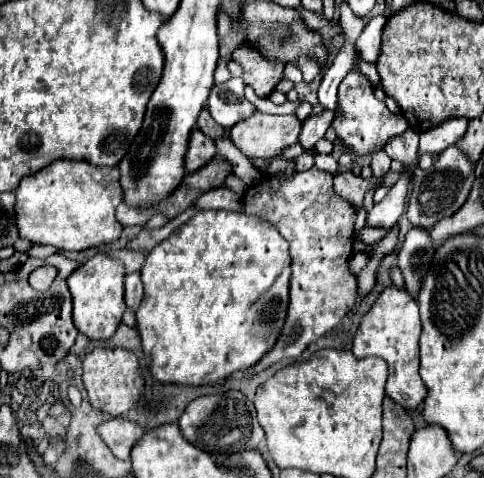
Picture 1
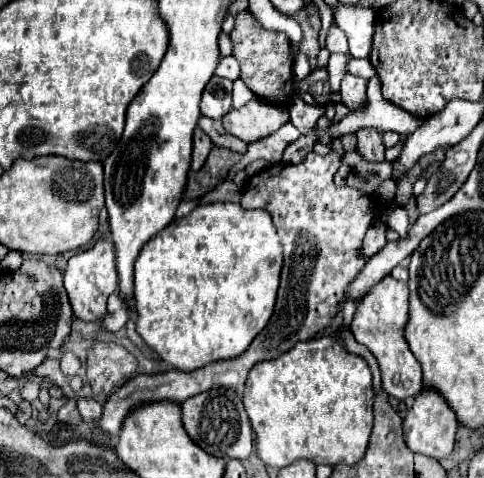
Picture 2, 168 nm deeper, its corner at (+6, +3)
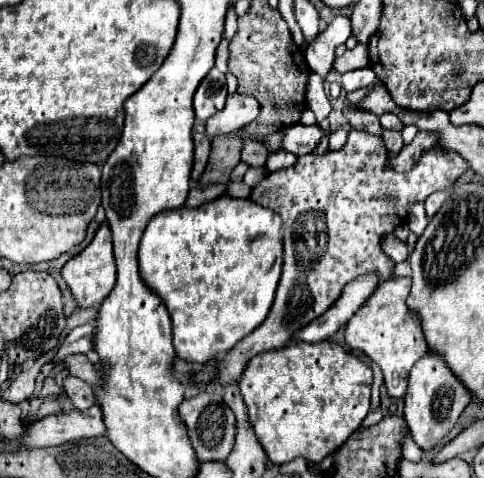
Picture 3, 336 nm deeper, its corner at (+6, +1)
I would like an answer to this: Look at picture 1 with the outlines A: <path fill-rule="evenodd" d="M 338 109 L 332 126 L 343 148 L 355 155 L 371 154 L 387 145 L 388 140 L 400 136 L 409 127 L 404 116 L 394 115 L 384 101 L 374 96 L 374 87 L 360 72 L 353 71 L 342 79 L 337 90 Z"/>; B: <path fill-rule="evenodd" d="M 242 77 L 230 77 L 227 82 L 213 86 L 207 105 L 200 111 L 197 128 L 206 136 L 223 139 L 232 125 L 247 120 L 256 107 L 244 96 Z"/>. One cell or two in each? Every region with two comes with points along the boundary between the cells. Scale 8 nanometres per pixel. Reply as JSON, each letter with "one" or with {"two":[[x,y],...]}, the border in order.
{"A":"one","B":{"two":[[206,105],[211,117],[227,130]]}}

